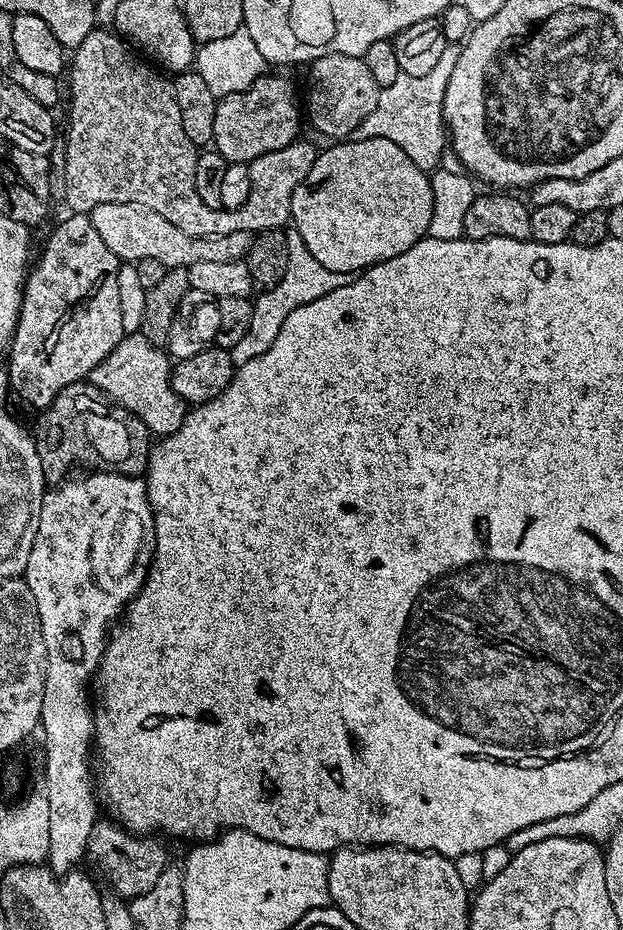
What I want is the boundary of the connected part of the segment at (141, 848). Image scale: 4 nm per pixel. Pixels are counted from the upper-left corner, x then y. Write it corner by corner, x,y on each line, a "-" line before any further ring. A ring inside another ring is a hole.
111,818
97,819
94,830
90,830
87,859
96,863
100,871
99,879
113,888
120,898
131,898
146,894
154,882
158,882
158,874
170,863
168,852
164,849
165,841
152,834
137,834
129,832
123,824
116,823

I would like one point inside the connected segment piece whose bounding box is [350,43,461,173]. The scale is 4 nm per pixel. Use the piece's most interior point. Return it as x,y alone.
410,112

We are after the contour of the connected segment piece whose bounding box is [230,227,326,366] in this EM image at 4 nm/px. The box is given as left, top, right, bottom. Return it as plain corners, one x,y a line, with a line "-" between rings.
296,228
287,229
286,242
288,243
286,274
282,277
282,282
278,282
278,286
259,293
260,300
258,299
256,304
254,318
250,321
250,330
246,330
244,337
238,341
238,346
230,349
233,365
239,366
250,362
250,358
258,358
258,354
266,354
266,350
274,346
274,338
278,338
278,330
282,330
282,322
286,322
286,318
290,318
290,314
294,314
298,306
306,306
306,302
314,302
314,298
324,296
326,266
322,266
322,262
318,262
318,258
314,258
314,254
306,250
302,242
302,234
298,234

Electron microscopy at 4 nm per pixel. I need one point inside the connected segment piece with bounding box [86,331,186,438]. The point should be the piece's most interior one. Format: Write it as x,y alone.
136,376

